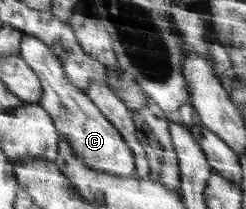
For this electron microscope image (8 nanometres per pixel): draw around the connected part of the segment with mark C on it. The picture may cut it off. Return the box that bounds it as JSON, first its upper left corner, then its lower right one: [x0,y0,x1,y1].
[20,33,137,176]

